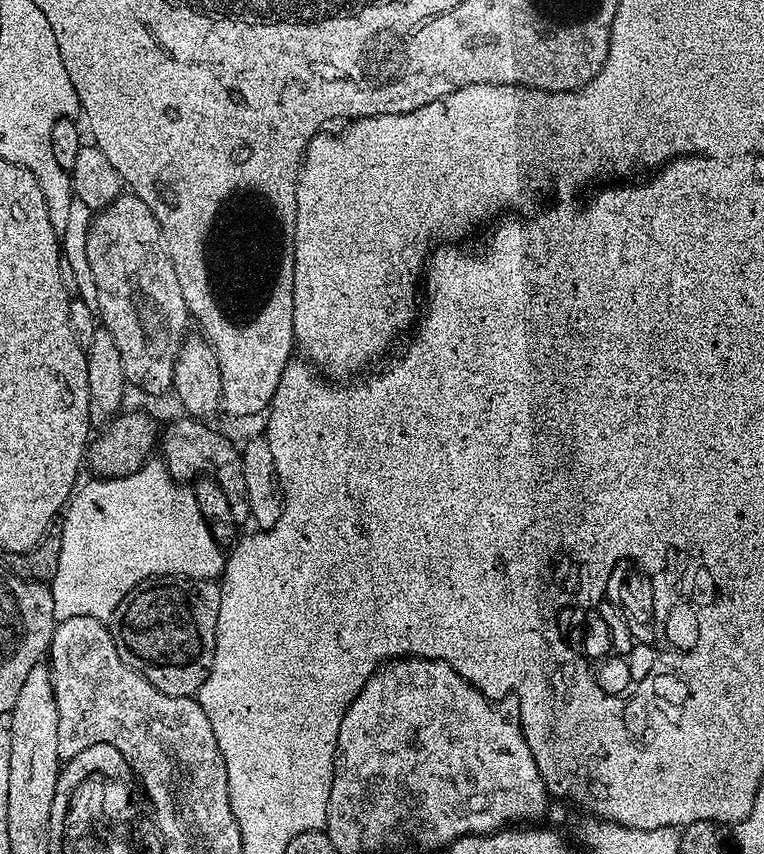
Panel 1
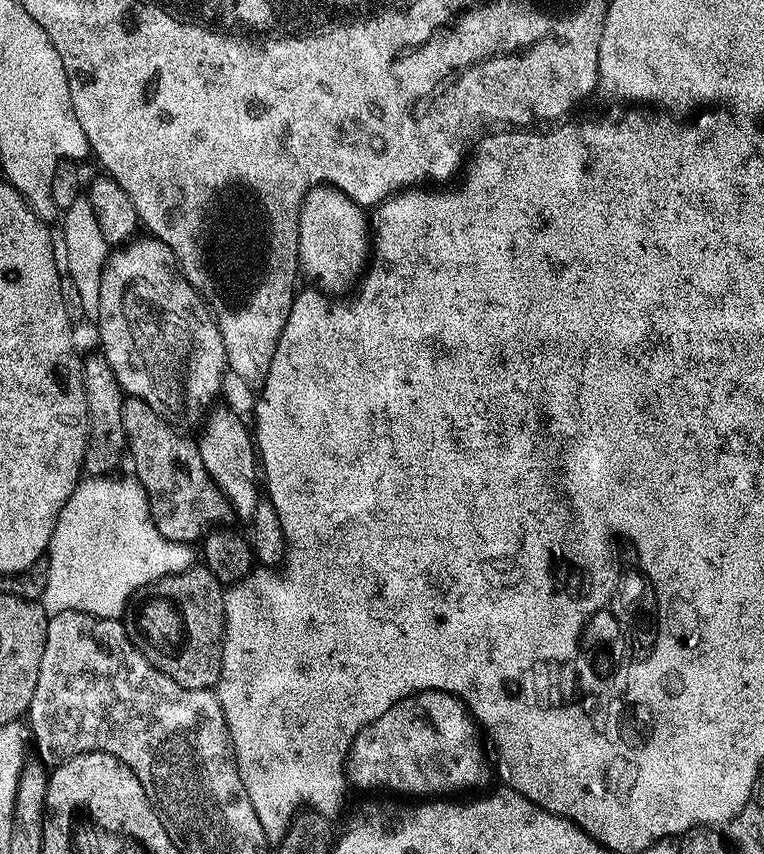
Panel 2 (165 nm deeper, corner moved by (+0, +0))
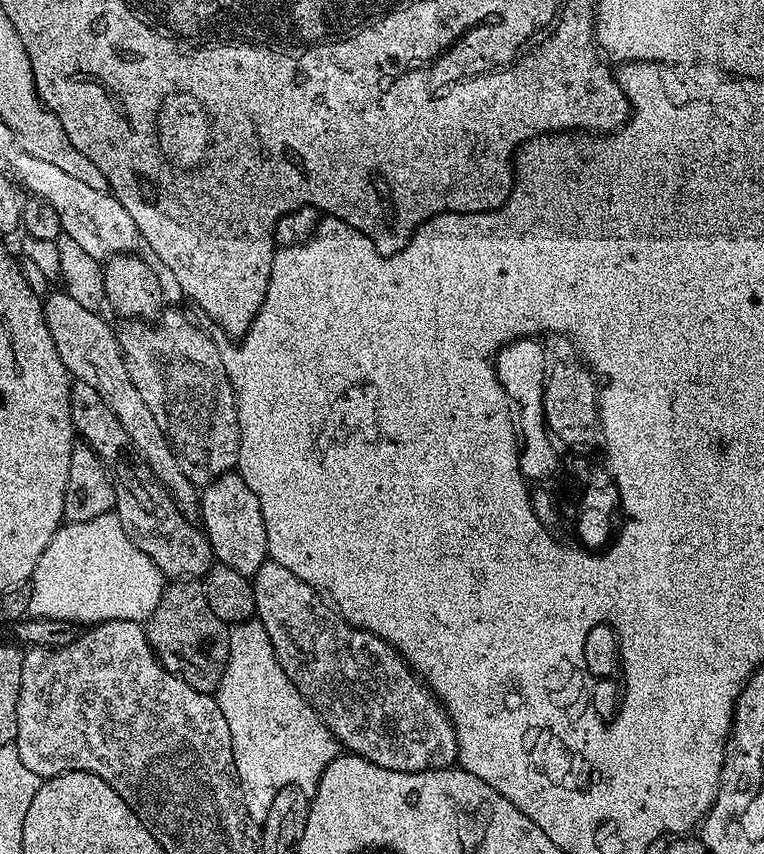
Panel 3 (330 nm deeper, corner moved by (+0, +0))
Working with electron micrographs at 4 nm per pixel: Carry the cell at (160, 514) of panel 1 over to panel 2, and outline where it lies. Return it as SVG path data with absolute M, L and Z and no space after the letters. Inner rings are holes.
M105 474L95 478L81 479L70 494L66 506L56 517L56 525L46 553L46 590L42 597L45 613L85 612L103 620L123 617L131 599L142 588L155 580L185 572L193 567L192 548L168 540L156 528L152 509L148 507L148 495L139 480L131 475L120 477Z

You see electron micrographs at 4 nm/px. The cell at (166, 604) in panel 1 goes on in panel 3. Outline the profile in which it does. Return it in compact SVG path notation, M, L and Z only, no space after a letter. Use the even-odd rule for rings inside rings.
M176 580L164 589L154 614L146 621L148 644L156 659L170 674L186 682L194 690L215 693L228 661L229 625L210 610L203 583Z

